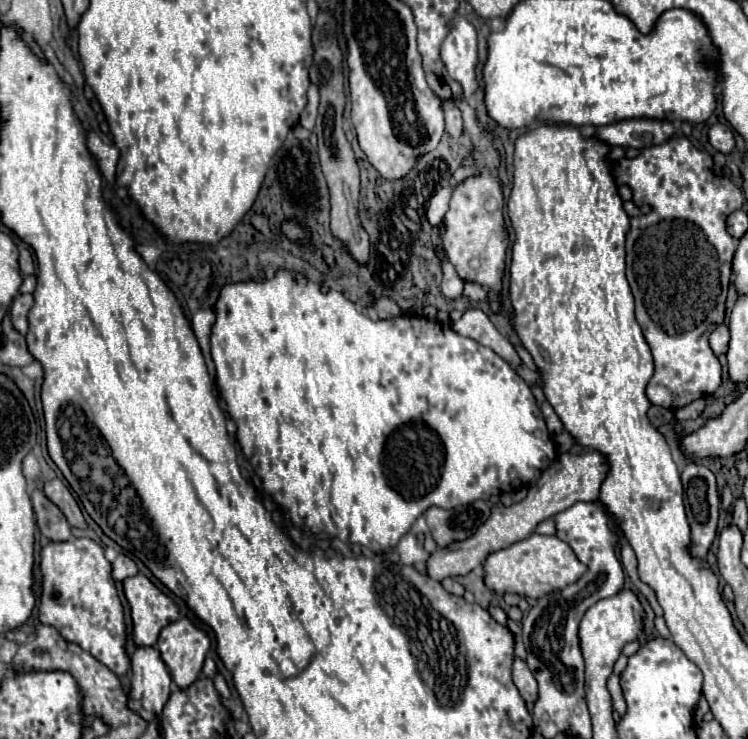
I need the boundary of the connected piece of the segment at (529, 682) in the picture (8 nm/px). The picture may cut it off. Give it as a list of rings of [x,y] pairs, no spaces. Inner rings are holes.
[[[515,657],[513,661],[513,681],[521,693],[521,697],[531,705],[535,703],[535,697],[537,697],[537,681],[533,677],[533,673],[529,671],[527,663],[519,657]]]

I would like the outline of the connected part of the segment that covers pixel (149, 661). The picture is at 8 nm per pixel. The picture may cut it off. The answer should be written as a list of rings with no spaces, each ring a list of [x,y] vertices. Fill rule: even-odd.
[[[137,647],[131,655],[129,709],[145,721],[159,721],[159,713],[171,695],[171,675],[155,647]]]

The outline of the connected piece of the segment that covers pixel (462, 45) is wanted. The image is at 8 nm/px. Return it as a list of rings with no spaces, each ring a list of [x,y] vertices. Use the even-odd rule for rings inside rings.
[[[463,17],[453,19],[453,29],[441,47],[441,59],[445,61],[449,77],[461,83],[463,93],[469,99],[479,89],[475,75],[479,57],[477,57],[477,33],[467,19]]]

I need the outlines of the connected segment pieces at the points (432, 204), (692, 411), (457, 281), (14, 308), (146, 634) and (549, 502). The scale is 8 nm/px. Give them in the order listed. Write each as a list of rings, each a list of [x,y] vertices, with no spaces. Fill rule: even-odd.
[[[442,186],[435,192],[435,195],[429,199],[429,207],[427,207],[427,221],[431,223],[431,225],[437,225],[443,217],[445,217],[445,213],[447,213],[447,209],[449,209],[449,199],[451,199],[451,189],[450,186]]]
[[[697,399],[697,401],[677,409],[675,411],[675,419],[679,419],[679,421],[683,421],[683,419],[697,419],[703,413],[703,409],[705,409],[705,399]]]
[[[447,261],[447,269],[443,269],[443,285],[441,285],[443,295],[455,299],[463,293],[463,279],[455,273],[455,267]]]
[[[25,293],[25,295],[17,295],[13,305],[11,305],[11,321],[13,321],[13,327],[25,335],[27,333],[27,313],[33,305],[33,295],[31,293]]]
[[[145,575],[125,579],[123,591],[131,607],[135,645],[155,645],[159,631],[179,619],[179,607]]]
[[[589,451],[589,453],[581,453],[581,455],[565,453],[565,455],[557,457],[543,471],[541,479],[529,487],[529,493],[523,501],[519,501],[511,507],[491,507],[489,519],[483,525],[479,525],[479,529],[471,537],[467,537],[465,541],[451,543],[449,547],[443,547],[443,549],[437,549],[435,553],[431,553],[427,559],[427,575],[433,581],[443,581],[445,577],[467,575],[477,565],[481,565],[489,553],[529,537],[535,531],[539,521],[543,521],[547,517],[555,517],[555,513],[561,513],[563,509],[575,505],[577,501],[597,501],[601,483],[605,481],[607,473],[609,473],[607,459],[599,451]]]

